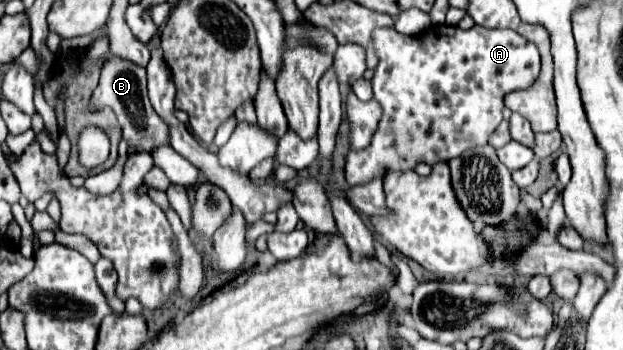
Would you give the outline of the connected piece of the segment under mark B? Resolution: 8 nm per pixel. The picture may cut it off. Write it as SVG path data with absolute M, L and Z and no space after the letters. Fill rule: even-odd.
M109 54L101 66L101 80L99 86L95 88L91 100L97 104L97 108L109 106L113 108L121 128L123 128L123 138L129 142L129 146L135 146L139 152L149 152L155 146L169 144L167 128L161 124L159 116L151 108L151 102L147 98L147 80L145 80L145 68L127 60Z

